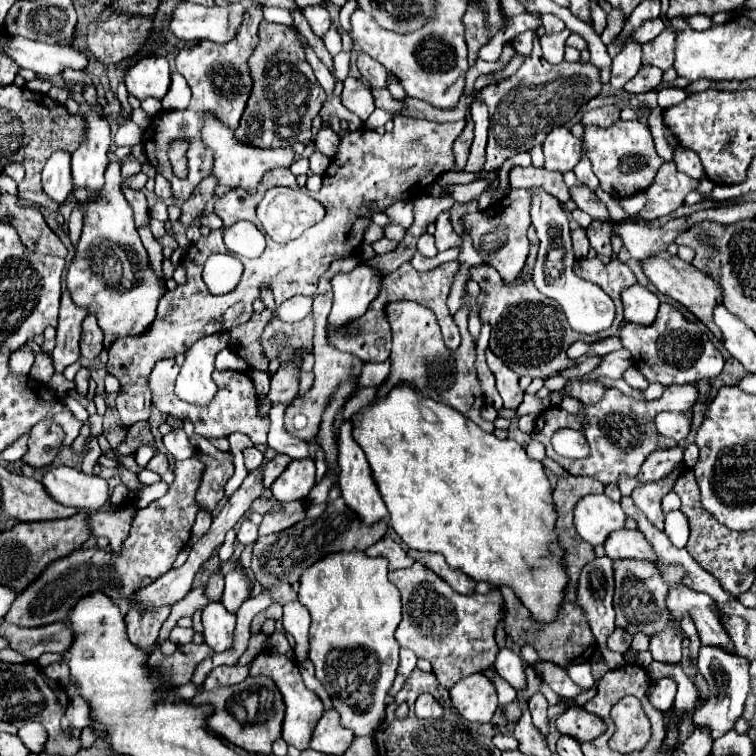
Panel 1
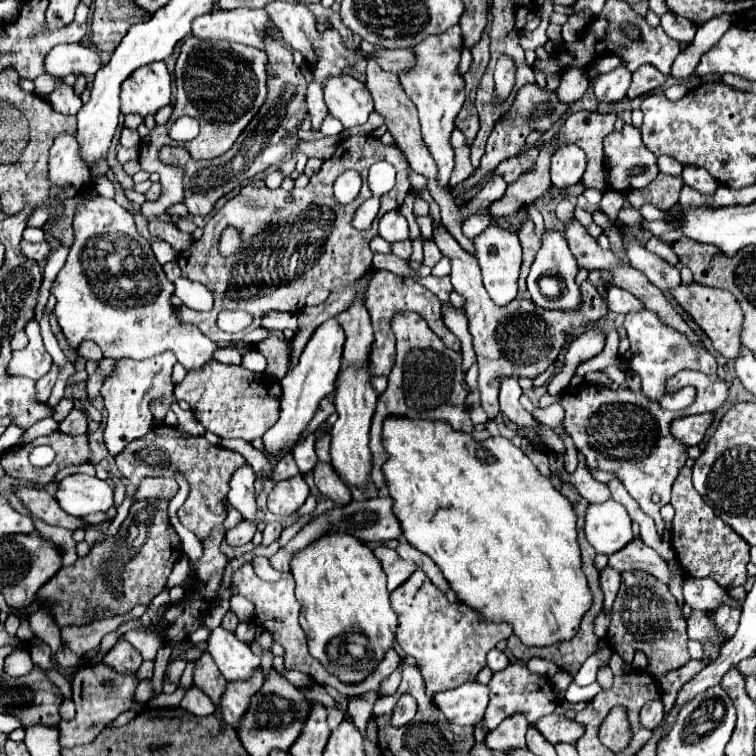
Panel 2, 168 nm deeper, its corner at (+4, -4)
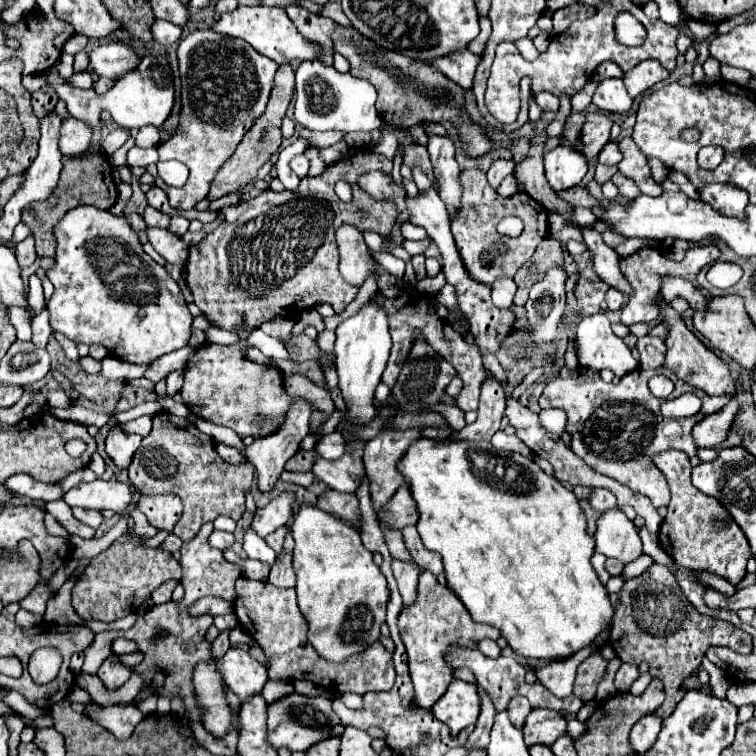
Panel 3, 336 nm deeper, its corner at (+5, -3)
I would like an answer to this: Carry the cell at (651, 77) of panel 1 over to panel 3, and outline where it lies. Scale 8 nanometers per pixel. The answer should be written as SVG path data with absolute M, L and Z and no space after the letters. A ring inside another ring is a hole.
M642 61L636 67L632 67L630 71L626 71L624 75L624 85L626 91L636 97L640 93L644 93L646 89L650 89L652 85L664 81L670 75L670 71L666 71L660 63L656 61Z

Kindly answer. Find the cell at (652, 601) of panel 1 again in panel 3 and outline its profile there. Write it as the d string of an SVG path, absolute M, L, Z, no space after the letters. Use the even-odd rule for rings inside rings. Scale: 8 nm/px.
M654 563L642 575L626 579L624 587L610 595L610 601L616 607L610 647L626 663L648 663L650 675L664 681L666 701L656 711L660 719L670 717L670 711L678 705L678 691L686 691L684 681L698 673L702 657L710 647L728 647L740 655L748 655L752 651L752 637L746 631L698 613L698 609L682 595L676 577L666 565Z

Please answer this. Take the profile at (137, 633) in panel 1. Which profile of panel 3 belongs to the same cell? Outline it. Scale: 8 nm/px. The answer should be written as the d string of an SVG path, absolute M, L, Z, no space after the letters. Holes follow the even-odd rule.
M110 655L98 669L98 677L102 679L102 683L106 685L106 689L118 689L122 687L128 679L130 679L130 667L122 665L114 655Z

